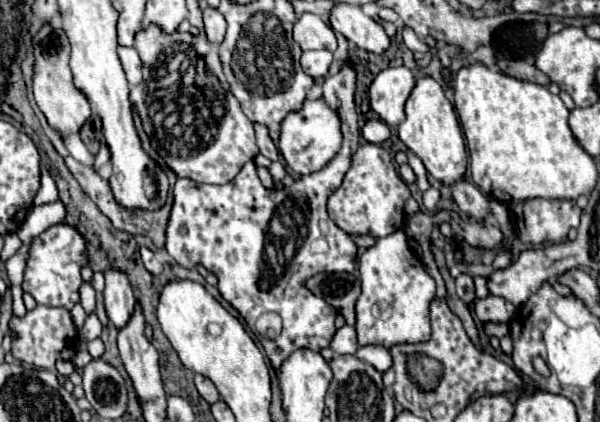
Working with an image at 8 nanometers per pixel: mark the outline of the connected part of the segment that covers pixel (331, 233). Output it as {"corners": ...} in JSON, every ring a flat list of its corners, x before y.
{"corners":[[348,62,348,64,344,64,342,68,340,68,340,72,338,74,334,74,334,76,328,76,326,78,326,82,324,82,324,100,330,104,330,108,332,110,336,110,338,112,338,116,340,116,340,122,342,122,342,134,344,134,344,142,342,142,342,148,340,148,340,152,338,152,338,156,324,168,324,170,320,170,320,172,314,172,314,174,308,174,308,176,302,176,302,178,298,178,290,188,282,188,282,190,266,190,264,186,262,186,262,182,260,182,260,178,258,178,256,164,252,162,246,162,244,166,242,166,242,170,234,176,234,180,230,180,228,184,222,184,222,186,212,186,212,184,198,184,198,182,194,182,194,180,188,180,188,178,178,178,176,180,176,186,174,186,174,204,172,204,172,210,170,210,170,218,168,218,168,226,166,226,166,244,164,244,164,248,166,248,166,252,180,264,180,266,184,266,184,268,194,268,196,264,204,264,206,266,206,270,210,270,210,272,214,272,216,274,216,278,218,278,218,288,220,288,220,294,222,294,222,298,224,300,228,300,242,316,244,316,244,320,246,320,246,324,254,330,254,322,260,318,260,314,264,314,264,312,276,312,276,314,280,314,282,316,282,338,274,338,274,340,268,340,268,338,260,338,260,344,264,346,264,350,266,350,266,354,268,354,268,358,270,358,270,364,272,364,272,368,276,370,276,374,278,374,278,370,280,370,280,366,282,366,282,362,292,354,292,352,296,352,296,350,300,350,300,348,308,348,308,350,314,350,314,352,320,352,322,348,326,348,326,346,330,346,330,342,332,342,332,338,334,338,334,334,336,334,336,326,334,326,334,318,336,318,336,310,326,302,326,300,322,300,322,298,318,298,318,296,314,296,310,290,306,290,304,288,304,280,306,278,310,278,310,276,314,276,314,274,318,274,318,272,328,272,328,274,332,274,332,272,336,272,336,274,340,274,340,272,354,272,356,270,356,244,352,242,352,238,344,232,344,230,340,230,330,218,328,218,328,212,326,212,326,200,328,200,328,196,342,184,342,178,344,178,344,174,346,174,346,170,350,168,350,158,352,158,352,154,354,154,354,150,358,150,358,146,360,146,360,128,358,128,358,112,356,112,356,104,354,104,354,92,356,92,356,68,354,68,354,64,352,62]]}

